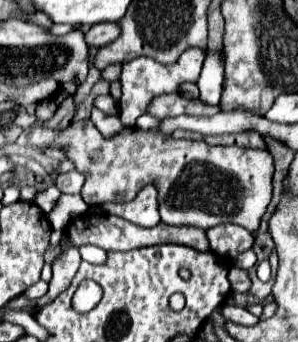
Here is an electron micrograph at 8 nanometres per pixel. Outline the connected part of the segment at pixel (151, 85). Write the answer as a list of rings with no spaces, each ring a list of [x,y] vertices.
[[[189,47],[181,53],[179,61],[175,65],[159,65],[157,61],[151,61],[147,57],[139,57],[135,61],[129,61],[123,65],[123,73],[121,73],[121,83],[123,83],[123,97],[119,101],[119,119],[125,127],[133,127],[135,119],[139,115],[143,115],[149,107],[149,103],[165,93],[177,93],[179,87],[187,81],[195,83],[199,79],[199,71],[201,71],[201,63],[203,63],[203,53],[199,47]]]

